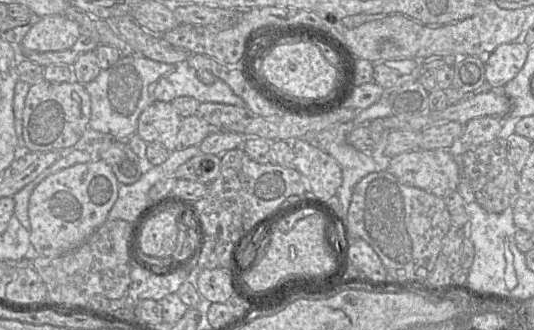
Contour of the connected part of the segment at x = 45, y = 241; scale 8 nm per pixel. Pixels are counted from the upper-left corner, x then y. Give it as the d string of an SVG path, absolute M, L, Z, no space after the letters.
M102 160L77 164L45 178L29 199L33 251L39 256L57 257L80 247L108 220L119 185L111 168Z

